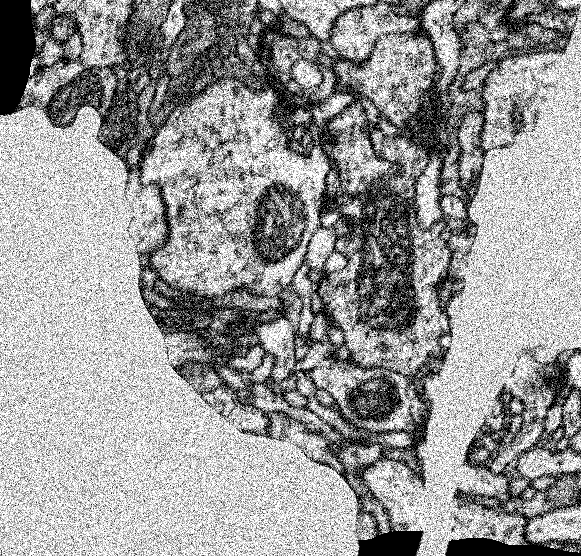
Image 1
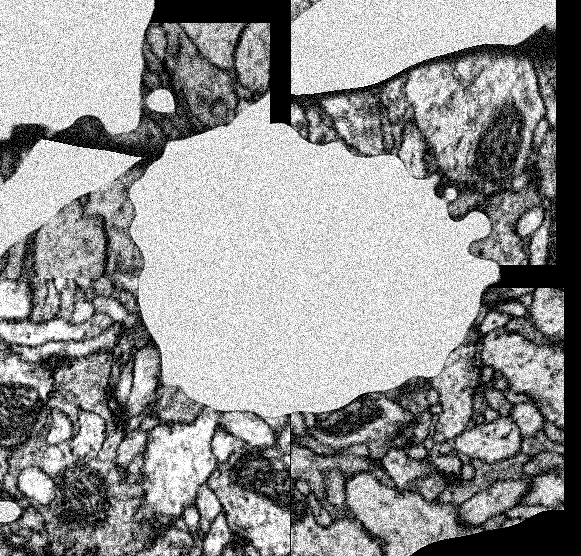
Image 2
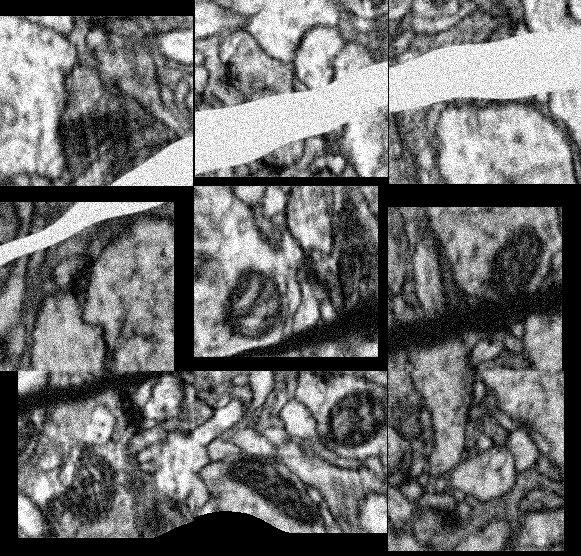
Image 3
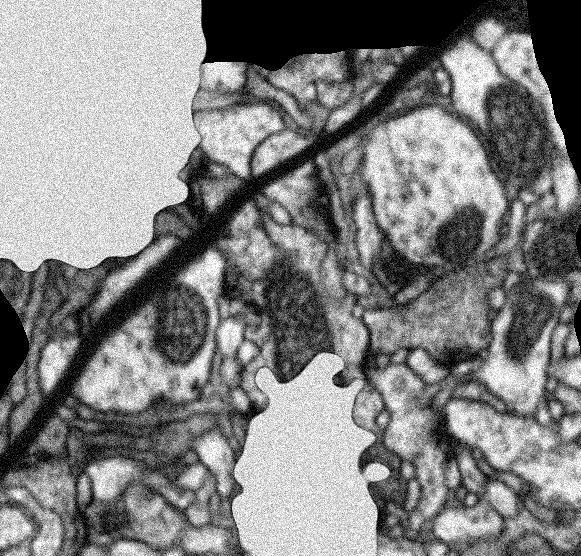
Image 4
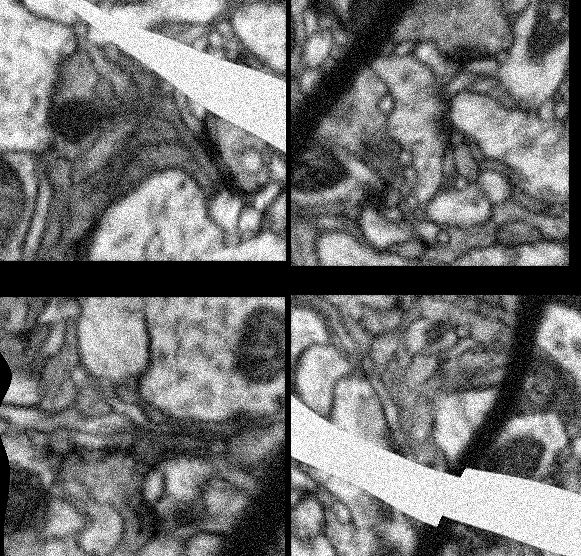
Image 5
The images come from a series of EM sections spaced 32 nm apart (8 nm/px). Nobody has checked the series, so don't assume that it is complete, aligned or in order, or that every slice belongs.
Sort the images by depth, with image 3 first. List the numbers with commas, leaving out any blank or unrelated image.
3, 2, 5, 4, 1

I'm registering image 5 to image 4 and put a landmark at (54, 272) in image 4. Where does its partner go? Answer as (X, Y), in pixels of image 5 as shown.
(56, 197)

